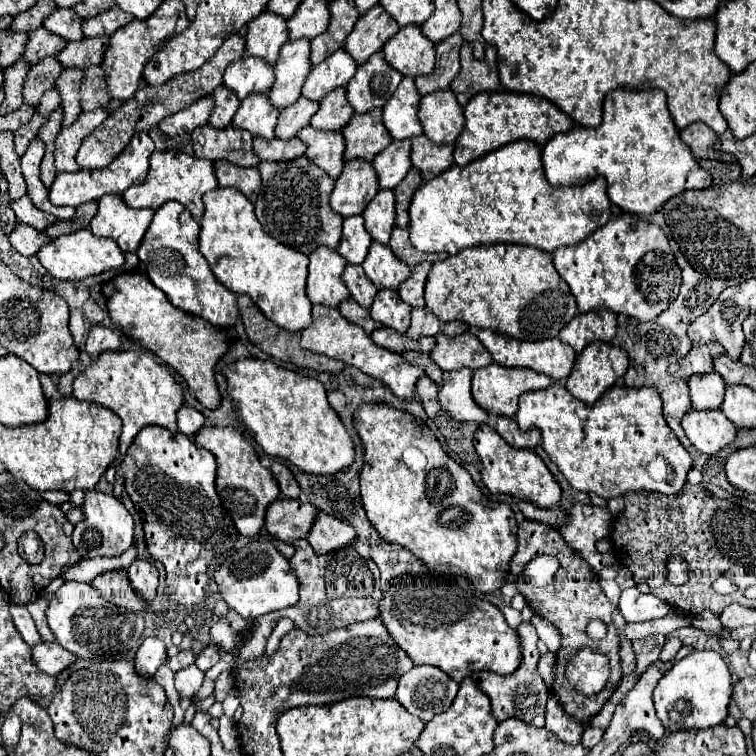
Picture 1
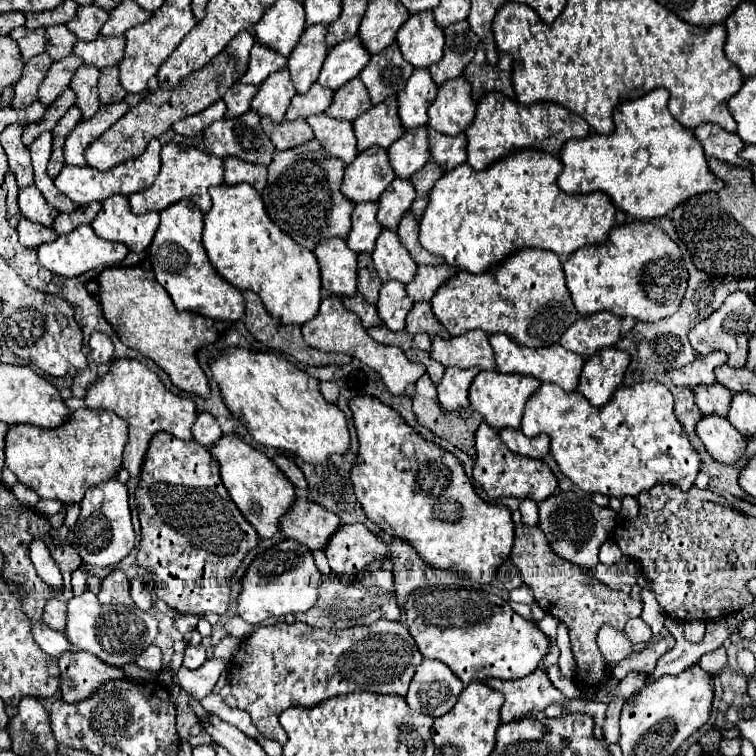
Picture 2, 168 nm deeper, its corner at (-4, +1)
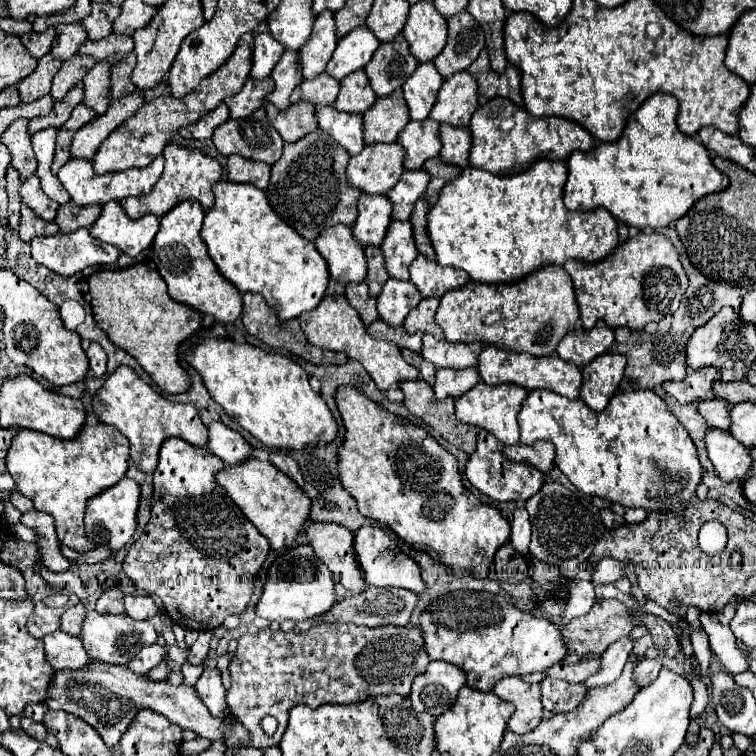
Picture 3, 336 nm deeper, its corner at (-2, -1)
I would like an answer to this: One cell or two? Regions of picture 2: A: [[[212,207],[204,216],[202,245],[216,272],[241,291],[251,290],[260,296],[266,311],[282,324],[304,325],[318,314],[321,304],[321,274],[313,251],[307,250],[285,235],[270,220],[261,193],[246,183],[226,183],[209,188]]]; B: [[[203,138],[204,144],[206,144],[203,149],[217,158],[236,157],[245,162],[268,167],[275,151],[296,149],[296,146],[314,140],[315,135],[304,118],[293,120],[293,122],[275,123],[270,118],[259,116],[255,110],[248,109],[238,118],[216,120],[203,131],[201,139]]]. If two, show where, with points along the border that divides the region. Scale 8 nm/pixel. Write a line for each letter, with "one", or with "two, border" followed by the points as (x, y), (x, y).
A: one
B: two, border (261, 117), (260, 127), (275, 150)

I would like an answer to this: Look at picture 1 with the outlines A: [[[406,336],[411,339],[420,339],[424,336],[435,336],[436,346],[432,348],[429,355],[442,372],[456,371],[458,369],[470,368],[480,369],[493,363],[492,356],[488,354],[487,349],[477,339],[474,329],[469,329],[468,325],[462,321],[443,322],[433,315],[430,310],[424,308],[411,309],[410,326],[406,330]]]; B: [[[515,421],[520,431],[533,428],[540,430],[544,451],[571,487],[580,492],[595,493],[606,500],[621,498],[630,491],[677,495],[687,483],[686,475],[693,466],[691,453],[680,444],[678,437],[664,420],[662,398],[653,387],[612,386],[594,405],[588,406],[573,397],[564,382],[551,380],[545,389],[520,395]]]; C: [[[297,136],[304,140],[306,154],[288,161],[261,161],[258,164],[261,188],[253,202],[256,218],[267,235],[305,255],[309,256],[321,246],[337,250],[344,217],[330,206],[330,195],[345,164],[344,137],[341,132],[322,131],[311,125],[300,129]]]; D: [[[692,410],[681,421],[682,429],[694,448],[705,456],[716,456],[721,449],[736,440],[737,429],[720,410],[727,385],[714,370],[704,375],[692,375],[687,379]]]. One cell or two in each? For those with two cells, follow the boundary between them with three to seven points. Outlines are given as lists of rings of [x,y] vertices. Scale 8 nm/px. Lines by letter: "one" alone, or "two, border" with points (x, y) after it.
A: two, border (470, 329), (454, 336), (448, 336), (443, 333), (438, 333), (435, 336)
B: one
C: two, border (304, 154), (319, 167), (334, 180)
D: two, border (692, 409), (706, 409), (719, 409)

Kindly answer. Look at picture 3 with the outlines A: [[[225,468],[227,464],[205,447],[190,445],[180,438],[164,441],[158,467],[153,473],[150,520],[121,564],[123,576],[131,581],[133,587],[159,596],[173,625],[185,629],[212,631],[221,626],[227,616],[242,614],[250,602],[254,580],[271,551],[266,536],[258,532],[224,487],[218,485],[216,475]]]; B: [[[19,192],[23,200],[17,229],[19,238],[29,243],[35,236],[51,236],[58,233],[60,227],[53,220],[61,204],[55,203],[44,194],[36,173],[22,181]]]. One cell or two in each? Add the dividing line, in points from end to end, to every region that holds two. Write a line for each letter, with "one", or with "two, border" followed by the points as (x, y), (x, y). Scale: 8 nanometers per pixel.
A: one
B: two, border (23, 203), (27, 204), (40, 217), (52, 221)

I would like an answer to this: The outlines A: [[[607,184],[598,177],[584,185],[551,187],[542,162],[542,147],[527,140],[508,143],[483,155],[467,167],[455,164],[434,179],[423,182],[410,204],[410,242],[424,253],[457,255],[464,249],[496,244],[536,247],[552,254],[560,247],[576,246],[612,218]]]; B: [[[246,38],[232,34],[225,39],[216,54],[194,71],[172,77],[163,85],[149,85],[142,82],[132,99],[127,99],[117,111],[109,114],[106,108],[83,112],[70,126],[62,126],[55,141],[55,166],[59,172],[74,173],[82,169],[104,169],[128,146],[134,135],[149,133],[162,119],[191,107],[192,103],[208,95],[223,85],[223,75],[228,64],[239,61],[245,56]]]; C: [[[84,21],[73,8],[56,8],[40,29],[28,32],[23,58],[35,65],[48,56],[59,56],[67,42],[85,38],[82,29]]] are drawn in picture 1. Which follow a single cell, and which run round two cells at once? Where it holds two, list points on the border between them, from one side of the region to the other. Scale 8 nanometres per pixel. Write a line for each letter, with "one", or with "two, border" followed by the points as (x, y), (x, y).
A: one
B: two, border (109, 114), (79, 146), (78, 152), (75, 155), (75, 161), (80, 167)
C: two, border (42, 26), (55, 34), (59, 34), (66, 42)

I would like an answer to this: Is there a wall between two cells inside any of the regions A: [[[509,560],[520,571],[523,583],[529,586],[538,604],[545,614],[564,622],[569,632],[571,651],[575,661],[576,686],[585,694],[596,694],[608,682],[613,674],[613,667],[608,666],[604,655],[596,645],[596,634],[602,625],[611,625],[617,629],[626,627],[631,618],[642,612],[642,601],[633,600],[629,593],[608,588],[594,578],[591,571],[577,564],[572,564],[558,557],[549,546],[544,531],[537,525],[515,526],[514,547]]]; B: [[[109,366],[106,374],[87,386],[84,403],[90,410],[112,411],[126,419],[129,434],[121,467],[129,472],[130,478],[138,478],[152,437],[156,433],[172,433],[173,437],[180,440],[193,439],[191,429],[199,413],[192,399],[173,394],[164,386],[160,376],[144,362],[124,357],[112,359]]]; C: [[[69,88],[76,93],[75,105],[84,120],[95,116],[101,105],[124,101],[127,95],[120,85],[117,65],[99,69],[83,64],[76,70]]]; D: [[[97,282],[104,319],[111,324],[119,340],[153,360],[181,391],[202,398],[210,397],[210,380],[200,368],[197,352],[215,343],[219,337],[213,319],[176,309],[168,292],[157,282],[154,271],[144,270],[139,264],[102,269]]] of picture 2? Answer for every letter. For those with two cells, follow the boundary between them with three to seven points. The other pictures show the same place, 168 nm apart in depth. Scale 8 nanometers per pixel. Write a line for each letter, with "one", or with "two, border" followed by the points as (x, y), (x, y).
A: one
B: one
C: two, border (100, 69), (96, 86), (101, 104)
D: one

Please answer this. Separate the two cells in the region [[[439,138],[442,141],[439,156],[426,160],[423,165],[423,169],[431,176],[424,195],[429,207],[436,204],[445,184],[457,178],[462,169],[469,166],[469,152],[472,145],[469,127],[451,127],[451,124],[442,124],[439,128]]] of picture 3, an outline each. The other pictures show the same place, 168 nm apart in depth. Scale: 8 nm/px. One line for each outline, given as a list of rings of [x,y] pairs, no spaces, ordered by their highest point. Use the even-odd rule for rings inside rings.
[[[442,124],[439,128],[439,138],[442,141],[442,149],[439,154],[442,161],[459,168],[467,168],[472,145],[469,127],[451,127],[451,124]]]
[[[436,156],[426,160],[423,169],[431,176],[424,197],[429,207],[433,207],[440,197],[445,184],[457,178],[463,168],[448,164],[446,161],[442,161],[442,157]]]

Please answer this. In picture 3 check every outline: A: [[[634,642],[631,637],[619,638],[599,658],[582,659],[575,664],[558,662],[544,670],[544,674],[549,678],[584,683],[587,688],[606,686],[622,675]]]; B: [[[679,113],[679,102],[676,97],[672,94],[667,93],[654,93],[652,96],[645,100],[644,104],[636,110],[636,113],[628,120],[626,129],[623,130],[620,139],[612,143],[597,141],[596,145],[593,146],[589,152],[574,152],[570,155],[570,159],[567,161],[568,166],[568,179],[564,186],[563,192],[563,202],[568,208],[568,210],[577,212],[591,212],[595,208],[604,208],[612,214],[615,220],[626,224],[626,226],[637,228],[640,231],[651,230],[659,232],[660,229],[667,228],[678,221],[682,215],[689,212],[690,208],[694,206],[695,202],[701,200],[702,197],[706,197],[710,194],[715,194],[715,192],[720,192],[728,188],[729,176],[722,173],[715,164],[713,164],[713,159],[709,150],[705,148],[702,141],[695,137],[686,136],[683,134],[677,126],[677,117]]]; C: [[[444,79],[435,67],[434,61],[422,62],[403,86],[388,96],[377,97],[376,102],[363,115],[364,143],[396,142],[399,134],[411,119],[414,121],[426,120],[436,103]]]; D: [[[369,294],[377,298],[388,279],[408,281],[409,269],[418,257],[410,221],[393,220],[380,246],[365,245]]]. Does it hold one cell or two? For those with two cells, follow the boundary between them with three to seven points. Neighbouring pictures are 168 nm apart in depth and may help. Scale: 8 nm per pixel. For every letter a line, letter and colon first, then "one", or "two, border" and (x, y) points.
A: two, border (599, 658), (599, 666), (582, 682)
B: one
C: two, border (402, 87), (408, 115), (411, 118)
D: two, border (380, 246), (385, 270), (390, 277)

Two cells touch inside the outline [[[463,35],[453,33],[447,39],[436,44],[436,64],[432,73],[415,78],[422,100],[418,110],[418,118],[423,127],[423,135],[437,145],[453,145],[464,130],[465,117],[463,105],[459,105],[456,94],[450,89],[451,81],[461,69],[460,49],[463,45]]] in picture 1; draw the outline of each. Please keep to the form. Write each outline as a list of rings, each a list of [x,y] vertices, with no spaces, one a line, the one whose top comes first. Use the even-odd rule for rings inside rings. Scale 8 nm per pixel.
[[[457,32],[436,44],[436,64],[432,73],[415,78],[421,96],[450,88],[451,81],[461,69],[460,49],[463,41],[463,35]]]
[[[452,89],[433,91],[422,96],[418,118],[423,135],[437,145],[453,145],[464,130],[463,105],[459,105]]]

